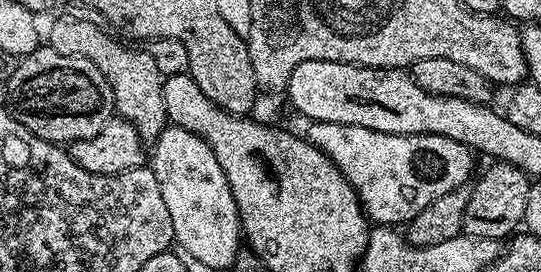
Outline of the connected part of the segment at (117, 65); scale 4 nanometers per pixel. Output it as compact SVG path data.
M91 17L88 18L54 19L52 27L49 30L47 27L46 30L47 45L54 52L62 52L62 56L74 56L75 58L90 60L90 64L94 64L94 68L98 68L98 72L102 72L102 76L106 76L106 80L110 84L110 92L114 96L114 104L116 105L115 113L130 124L134 124L134 128L140 133L141 138L145 140L159 138L162 131L169 125L169 121L166 104L162 100L165 75L158 72L158 64L154 60L154 56L147 49L131 50L130 47L123 46L118 39L111 38L103 30L105 27L99 21L93 20Z

